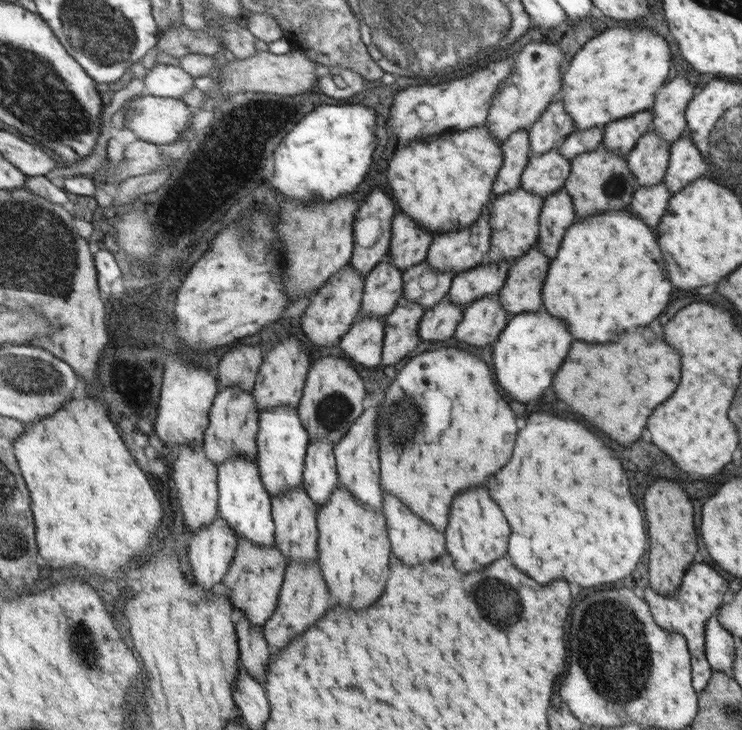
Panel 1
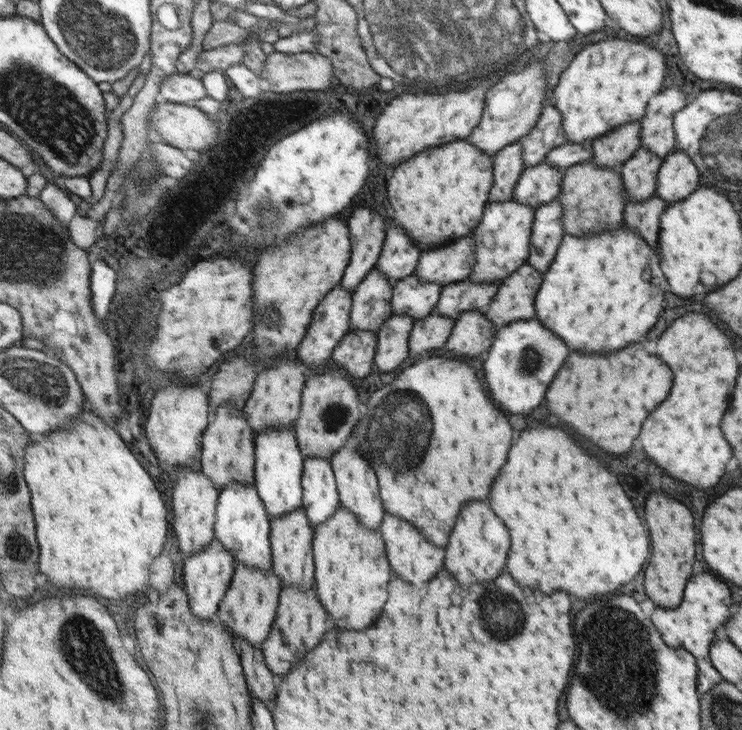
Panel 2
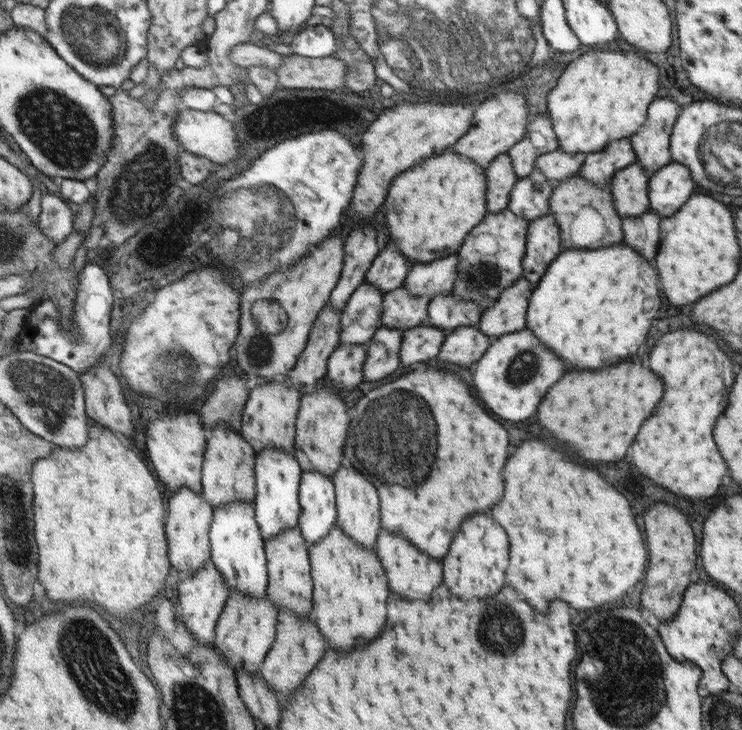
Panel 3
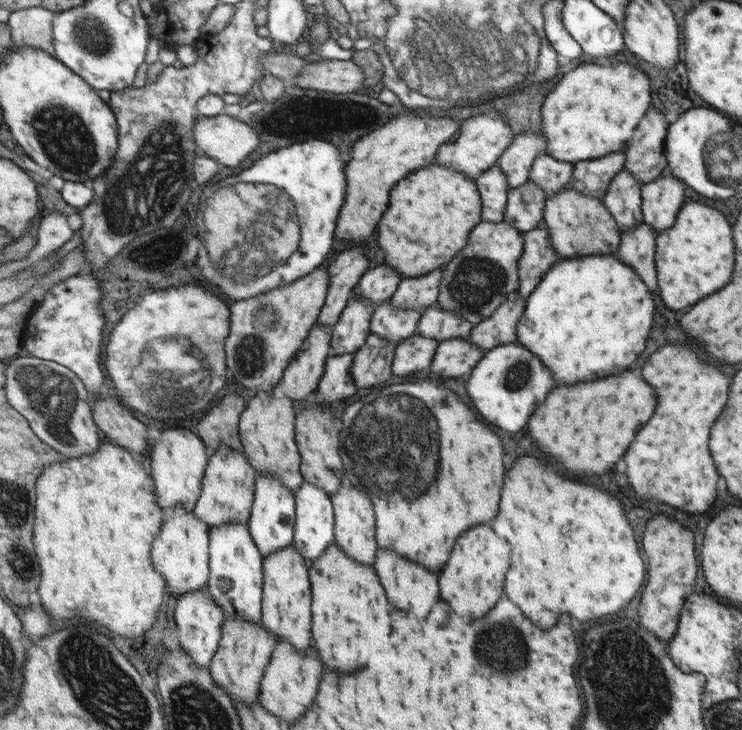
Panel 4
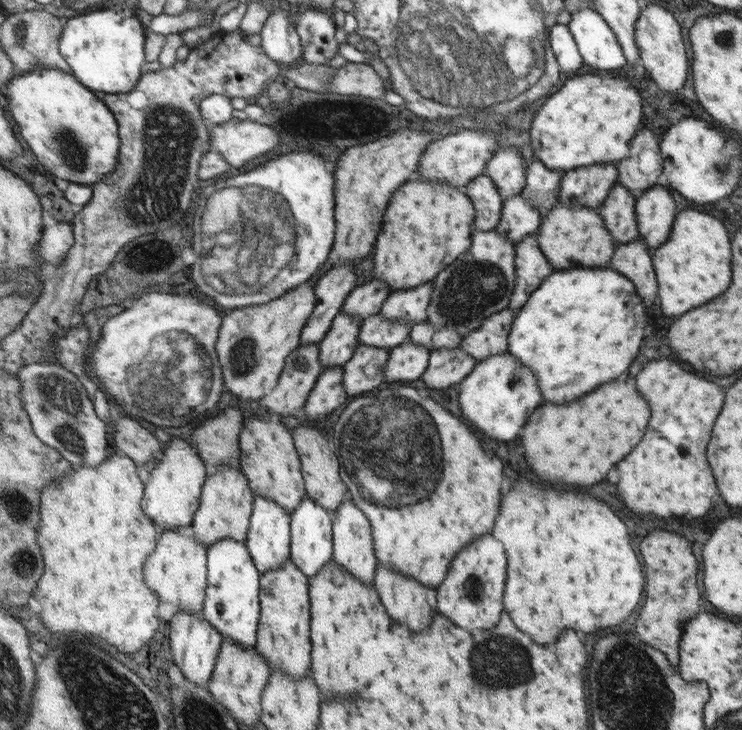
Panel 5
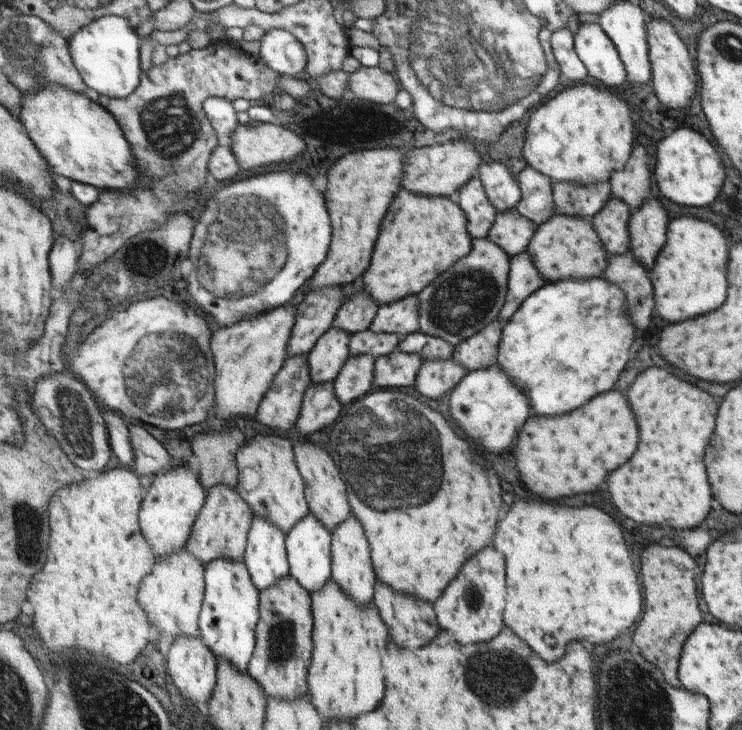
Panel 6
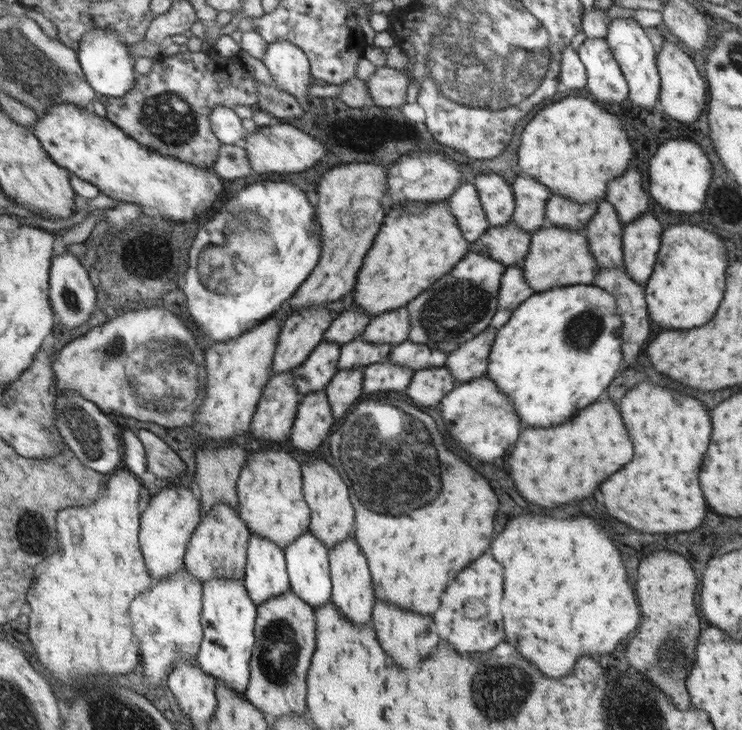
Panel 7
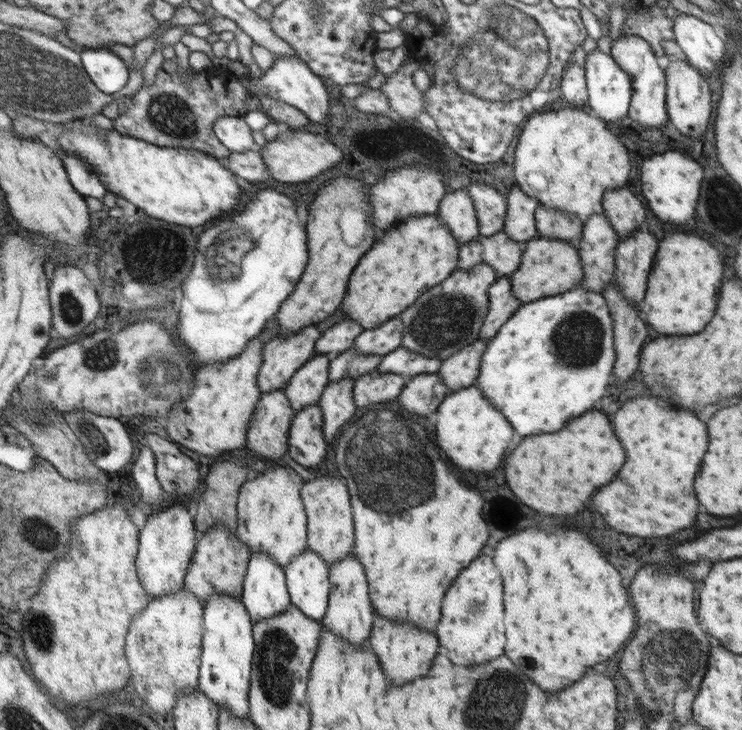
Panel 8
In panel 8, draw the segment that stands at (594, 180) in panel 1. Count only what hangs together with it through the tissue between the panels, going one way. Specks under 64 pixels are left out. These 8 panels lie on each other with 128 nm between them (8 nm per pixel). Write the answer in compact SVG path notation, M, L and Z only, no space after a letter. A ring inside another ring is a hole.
M537 235L524 245L519 268L510 277L512 282L511 294L520 304L534 302L536 298L547 298L568 293L576 288L578 282L584 280L583 264L579 252L570 242L546 238Z

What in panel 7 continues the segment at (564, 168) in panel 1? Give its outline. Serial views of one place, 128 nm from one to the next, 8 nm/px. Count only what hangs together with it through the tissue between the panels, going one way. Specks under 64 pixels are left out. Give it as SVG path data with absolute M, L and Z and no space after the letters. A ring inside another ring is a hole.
M514 220L504 226L488 228L488 230L473 243L475 252L488 252L489 258L500 262L504 267L522 266L528 254L531 233L520 230Z

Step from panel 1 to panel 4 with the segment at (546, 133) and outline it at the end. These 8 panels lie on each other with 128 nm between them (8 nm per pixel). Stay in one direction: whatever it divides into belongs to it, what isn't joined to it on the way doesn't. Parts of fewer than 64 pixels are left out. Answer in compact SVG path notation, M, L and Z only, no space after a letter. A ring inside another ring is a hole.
M527 132L521 138L516 135L516 140L508 145L498 162L510 189L518 188L529 180L534 159L546 151L546 145L548 140L544 132L538 135Z

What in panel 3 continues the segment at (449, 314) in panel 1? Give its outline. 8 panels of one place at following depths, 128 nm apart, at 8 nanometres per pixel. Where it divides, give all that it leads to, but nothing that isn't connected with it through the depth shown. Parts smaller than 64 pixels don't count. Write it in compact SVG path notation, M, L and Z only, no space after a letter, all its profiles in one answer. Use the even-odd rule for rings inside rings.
M427 324L404 331L403 344L400 345L402 370L418 368L418 364L432 364L442 352L443 342L449 333Z

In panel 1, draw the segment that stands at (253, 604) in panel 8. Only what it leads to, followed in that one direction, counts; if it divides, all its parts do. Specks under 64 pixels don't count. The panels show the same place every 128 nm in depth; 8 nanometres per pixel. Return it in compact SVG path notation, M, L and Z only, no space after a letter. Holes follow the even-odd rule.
M279 407L266 410L262 414L259 434L260 474L264 476L264 484L271 496L282 496L290 490L296 490L305 483L307 456L311 448L312 436L304 426L299 409Z

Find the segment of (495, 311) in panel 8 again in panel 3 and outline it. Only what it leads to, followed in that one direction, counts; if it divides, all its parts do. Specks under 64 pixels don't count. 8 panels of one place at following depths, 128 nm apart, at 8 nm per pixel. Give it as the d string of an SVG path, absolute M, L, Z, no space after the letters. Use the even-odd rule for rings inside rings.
M548 213L532 220L528 225L522 278L536 288L548 266L564 247L562 230L552 214Z

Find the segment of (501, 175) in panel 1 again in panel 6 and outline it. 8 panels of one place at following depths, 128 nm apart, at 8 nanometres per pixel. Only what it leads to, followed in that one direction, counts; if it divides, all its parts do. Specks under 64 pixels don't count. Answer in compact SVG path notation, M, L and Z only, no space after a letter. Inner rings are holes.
M472 177L456 194L458 194L456 198L458 206L468 218L468 234L472 238L485 238L498 212L490 204L480 178Z

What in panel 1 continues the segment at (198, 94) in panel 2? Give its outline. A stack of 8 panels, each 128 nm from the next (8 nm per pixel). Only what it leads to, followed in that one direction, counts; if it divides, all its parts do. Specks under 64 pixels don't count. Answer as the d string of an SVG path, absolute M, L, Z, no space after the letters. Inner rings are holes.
M156 65L145 77L145 90L164 98L184 98L196 87L196 77L182 66Z

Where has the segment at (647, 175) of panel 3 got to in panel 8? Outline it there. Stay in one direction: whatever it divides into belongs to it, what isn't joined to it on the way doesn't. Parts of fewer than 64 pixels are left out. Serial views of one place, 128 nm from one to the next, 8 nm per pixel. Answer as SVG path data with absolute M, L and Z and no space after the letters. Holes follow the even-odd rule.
M594 214L583 226L580 239L580 261L583 264L583 290L604 294L614 276L614 252L616 252L616 230L607 214Z

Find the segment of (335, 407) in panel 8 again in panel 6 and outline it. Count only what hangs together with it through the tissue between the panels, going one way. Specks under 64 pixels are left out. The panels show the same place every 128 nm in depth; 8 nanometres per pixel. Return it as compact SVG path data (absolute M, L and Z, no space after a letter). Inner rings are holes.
M372 354L351 356L340 376L335 380L336 392L342 405L351 405L354 398L366 396L362 392L372 388L372 368L376 357Z

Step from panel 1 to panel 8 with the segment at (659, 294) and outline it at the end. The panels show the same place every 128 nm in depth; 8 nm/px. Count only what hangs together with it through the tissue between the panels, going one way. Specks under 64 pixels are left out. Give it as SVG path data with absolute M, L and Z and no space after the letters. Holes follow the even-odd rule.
M576 287L568 293L547 297L540 302L522 304L496 336L487 341L475 385L492 406L508 418L516 434L522 438L558 432L572 418L592 410L592 404L602 398L617 359L612 338L612 318L603 294Z

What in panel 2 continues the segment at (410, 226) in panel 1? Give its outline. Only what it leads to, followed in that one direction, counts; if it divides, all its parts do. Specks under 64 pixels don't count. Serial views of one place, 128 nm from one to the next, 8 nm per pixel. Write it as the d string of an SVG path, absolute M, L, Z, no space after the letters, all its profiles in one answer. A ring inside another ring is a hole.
M392 226L386 230L386 240L376 262L376 270L390 282L398 282L411 276L418 265L422 250L404 232L404 228Z

